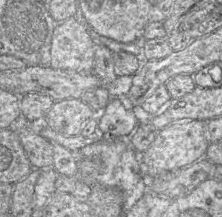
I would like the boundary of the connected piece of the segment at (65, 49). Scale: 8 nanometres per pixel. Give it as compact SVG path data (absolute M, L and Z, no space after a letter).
M70 17L55 25L51 38L50 66L75 72L93 72L96 42Z

